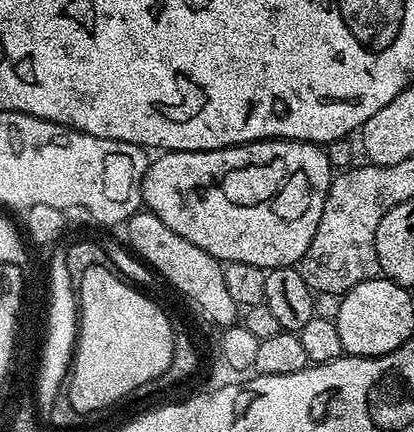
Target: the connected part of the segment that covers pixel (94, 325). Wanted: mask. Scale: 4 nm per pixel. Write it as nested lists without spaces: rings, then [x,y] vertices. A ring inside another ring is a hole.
[[[96,272],[89,283],[82,286],[82,305],[86,305],[86,329],[82,329],[82,353],[78,353],[78,373],[74,373],[75,414],[94,413],[117,403],[141,385],[157,382],[158,376],[172,363],[175,326],[170,326],[166,313],[150,297],[121,281],[117,272]]]

